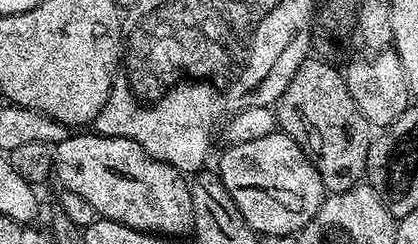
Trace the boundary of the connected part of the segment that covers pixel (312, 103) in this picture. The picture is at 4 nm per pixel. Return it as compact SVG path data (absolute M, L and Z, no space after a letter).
M314 57L305 60L290 85L281 90L275 112L279 130L313 156L327 192L345 191L363 180L372 126L352 99L346 78L337 66Z

